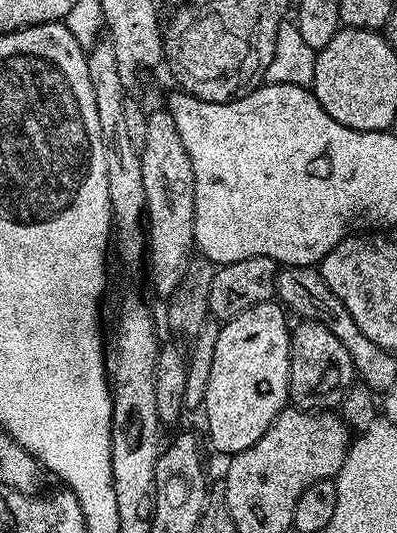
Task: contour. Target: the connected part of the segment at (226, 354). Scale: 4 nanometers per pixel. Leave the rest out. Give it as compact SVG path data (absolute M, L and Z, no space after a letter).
M265 301L256 307L248 307L248 311L240 311L240 315L236 315L231 321L225 322L219 328L218 338L216 339L216 351L212 355L212 375L208 375L208 387L206 388L206 400L204 402L204 410L206 409L206 425L210 428L210 441L214 444L214 449L218 453L226 453L225 455L233 455L244 451L248 447L252 447L252 443L256 443L256 439L260 439L260 435L264 435L264 431L268 431L268 427L276 419L276 415L287 408L288 398L290 395L290 331L291 326L286 325L287 310L281 304L274 301Z

